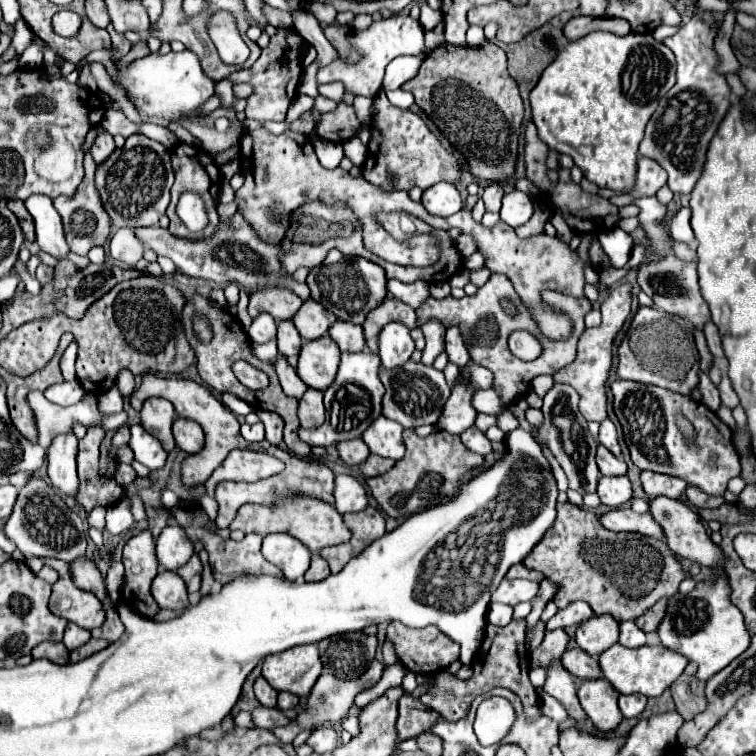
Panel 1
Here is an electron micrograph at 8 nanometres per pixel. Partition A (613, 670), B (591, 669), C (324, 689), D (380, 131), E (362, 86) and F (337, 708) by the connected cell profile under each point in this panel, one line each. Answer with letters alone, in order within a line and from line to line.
A
B
C F
D
E

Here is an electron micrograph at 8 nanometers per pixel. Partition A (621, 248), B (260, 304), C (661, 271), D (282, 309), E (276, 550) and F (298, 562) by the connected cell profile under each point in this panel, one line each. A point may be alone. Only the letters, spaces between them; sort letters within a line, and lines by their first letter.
A
B D
C
E F

